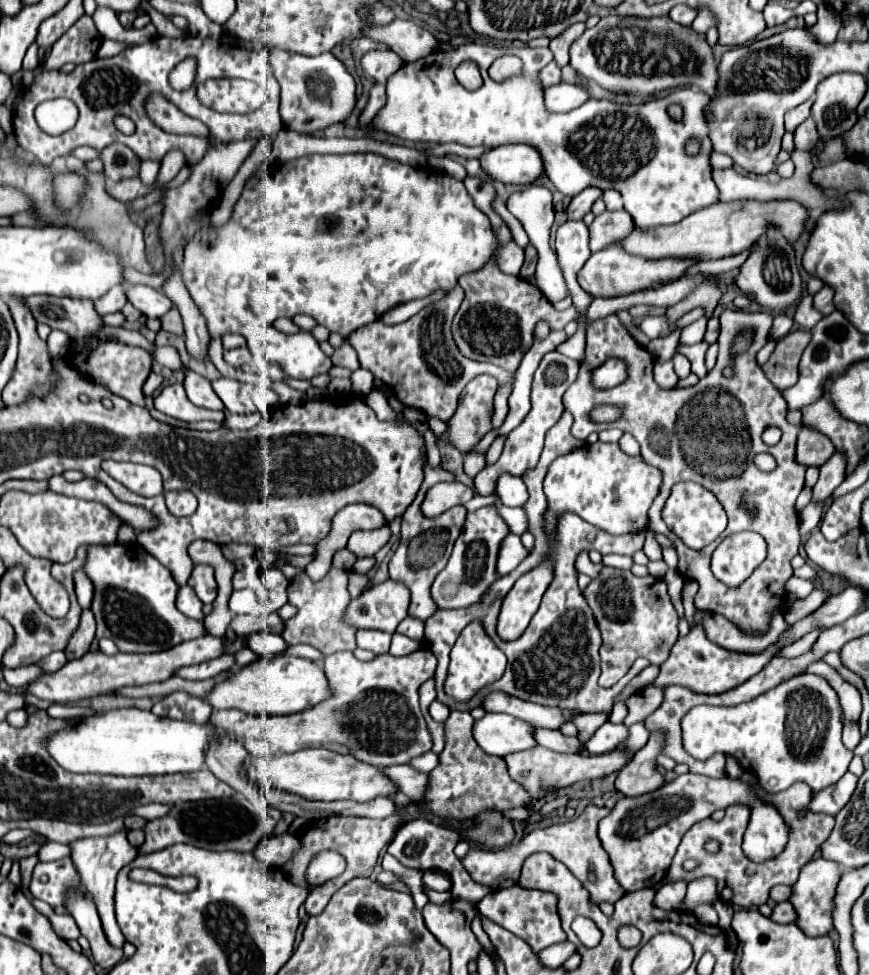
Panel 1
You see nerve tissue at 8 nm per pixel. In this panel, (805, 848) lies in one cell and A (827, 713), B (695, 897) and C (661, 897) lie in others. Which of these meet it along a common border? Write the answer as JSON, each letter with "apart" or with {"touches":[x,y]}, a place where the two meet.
{"A":{"touches":[782,790]},"B":{"touches":[712,879]},"C":{"touches":[676,881]}}

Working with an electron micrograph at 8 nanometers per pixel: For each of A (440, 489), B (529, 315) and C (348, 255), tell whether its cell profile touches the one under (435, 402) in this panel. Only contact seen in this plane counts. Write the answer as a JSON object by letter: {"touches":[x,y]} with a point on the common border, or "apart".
{"A":"apart","B":{"touches":[457,345]},"C":{"touches":[350,344]}}

